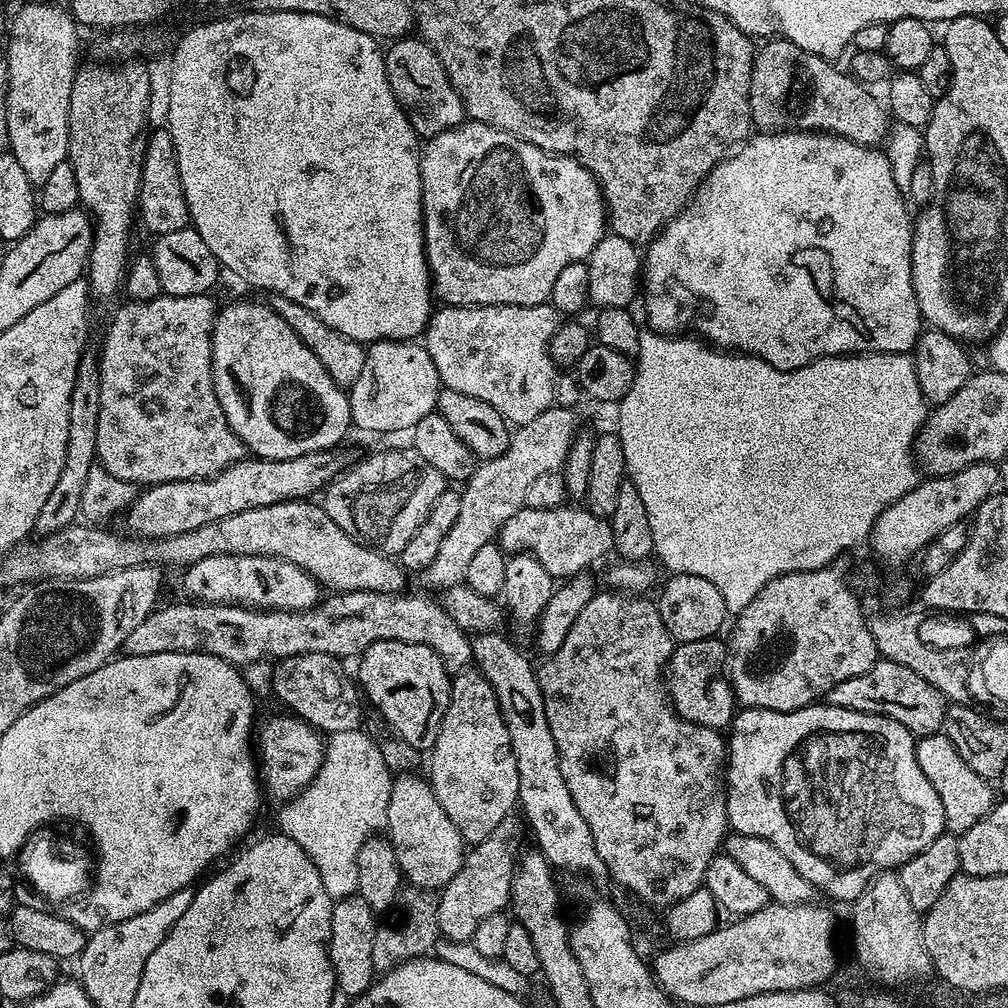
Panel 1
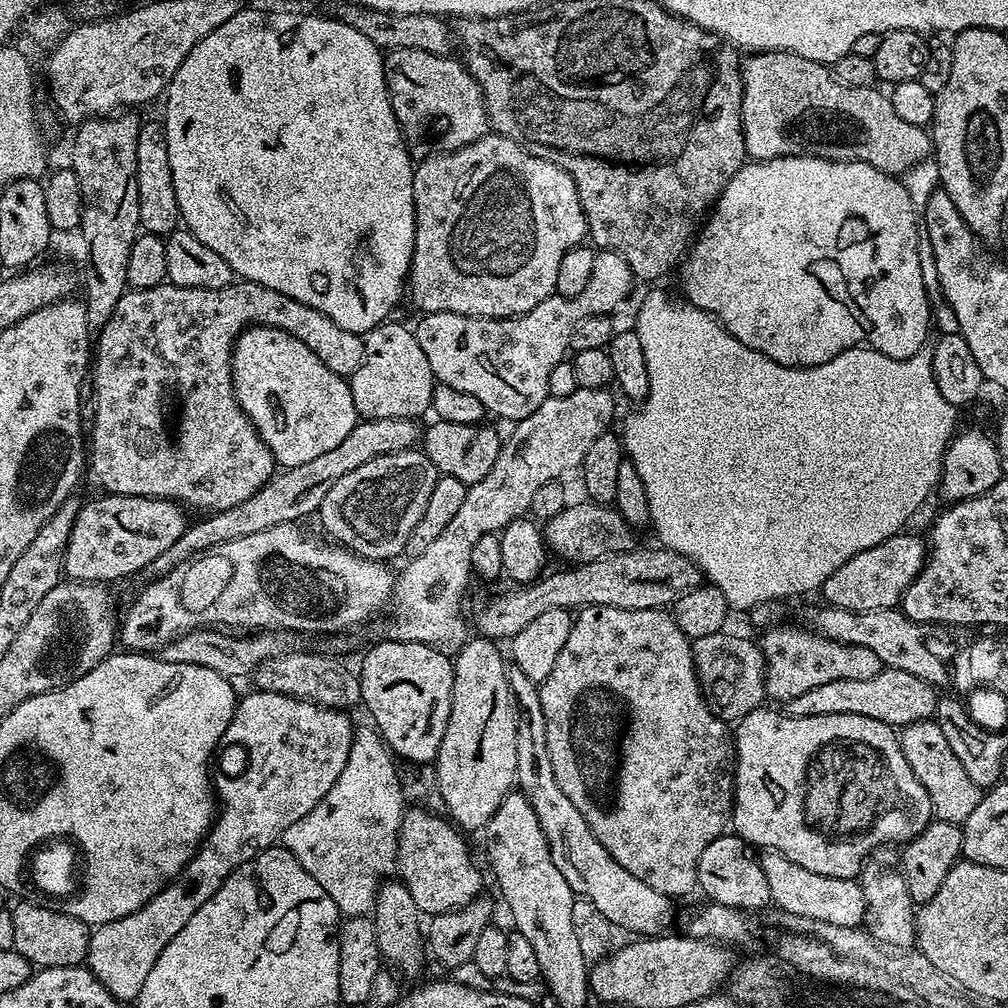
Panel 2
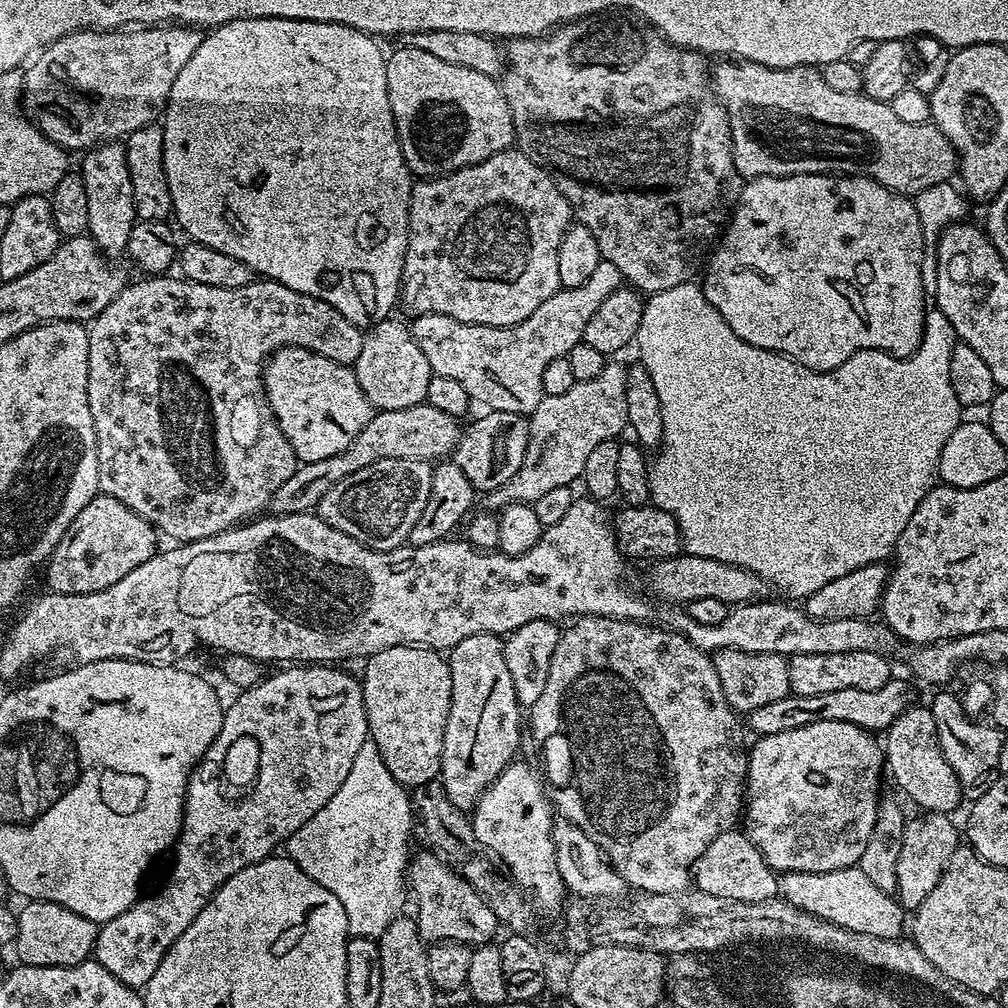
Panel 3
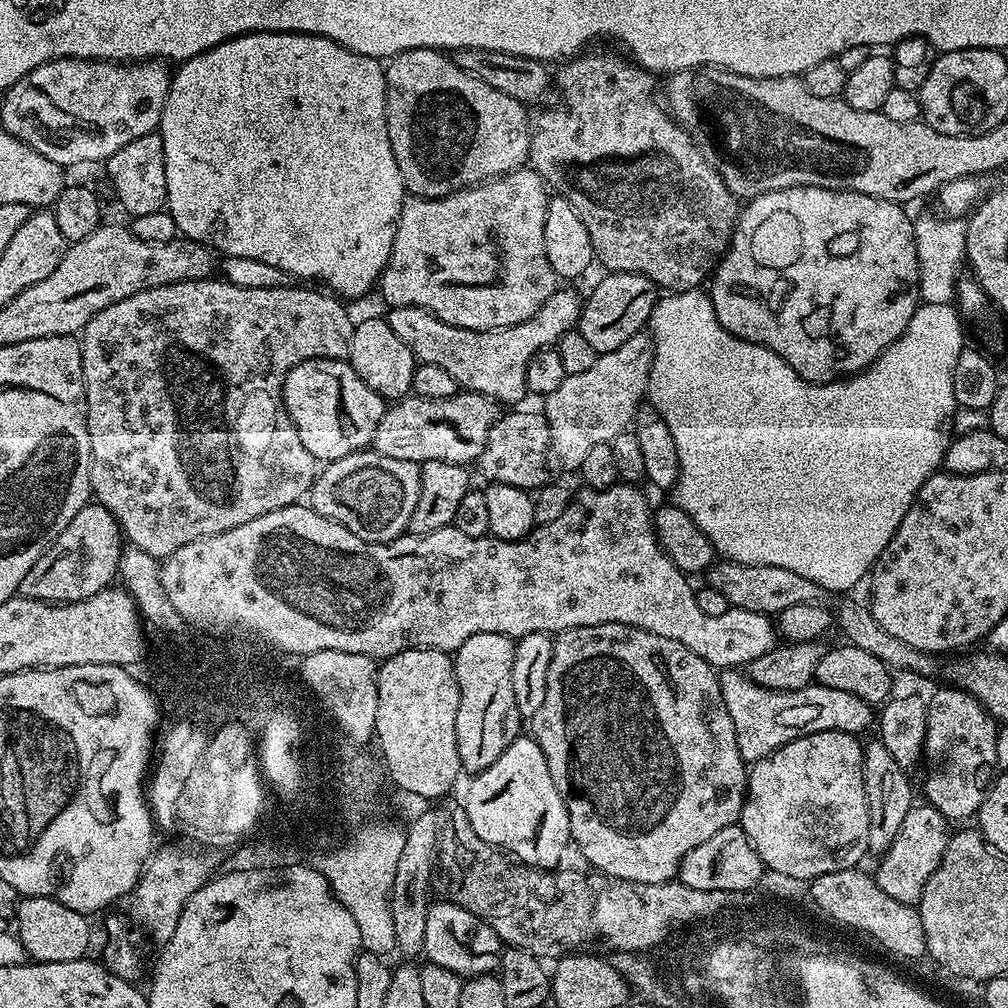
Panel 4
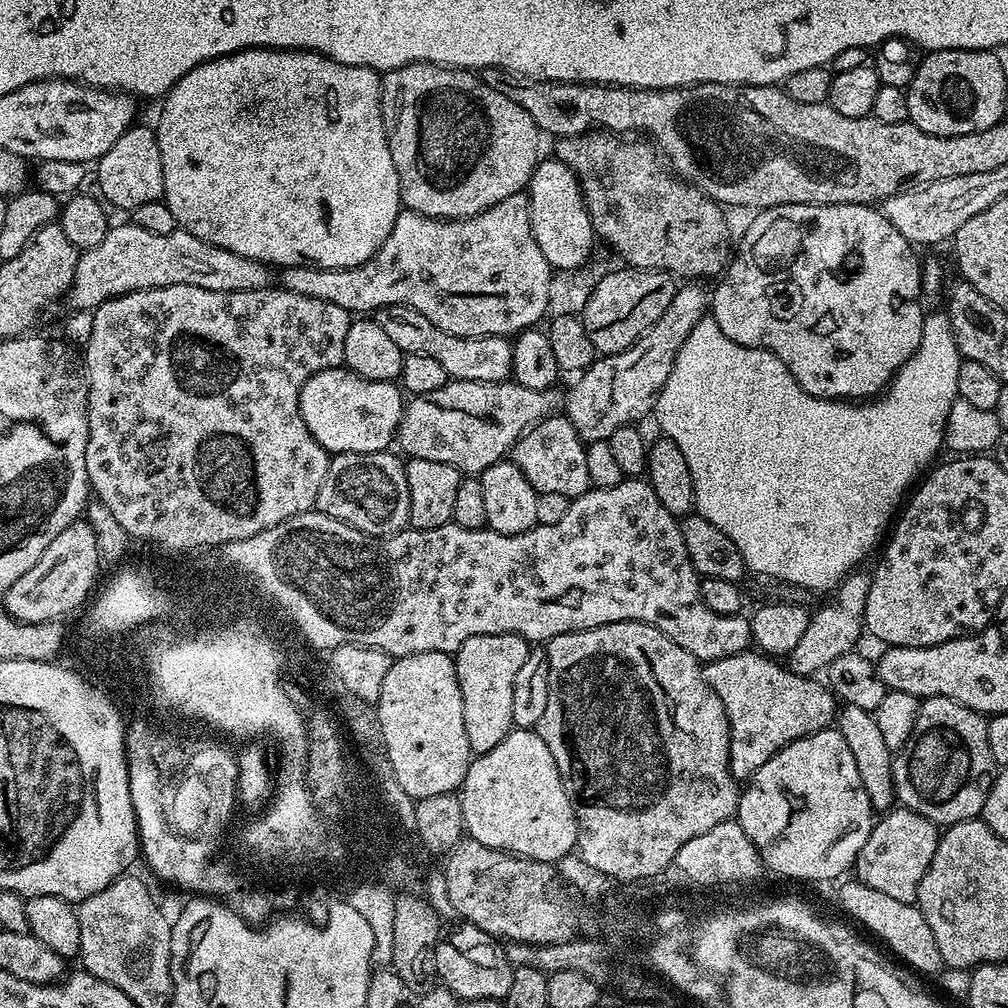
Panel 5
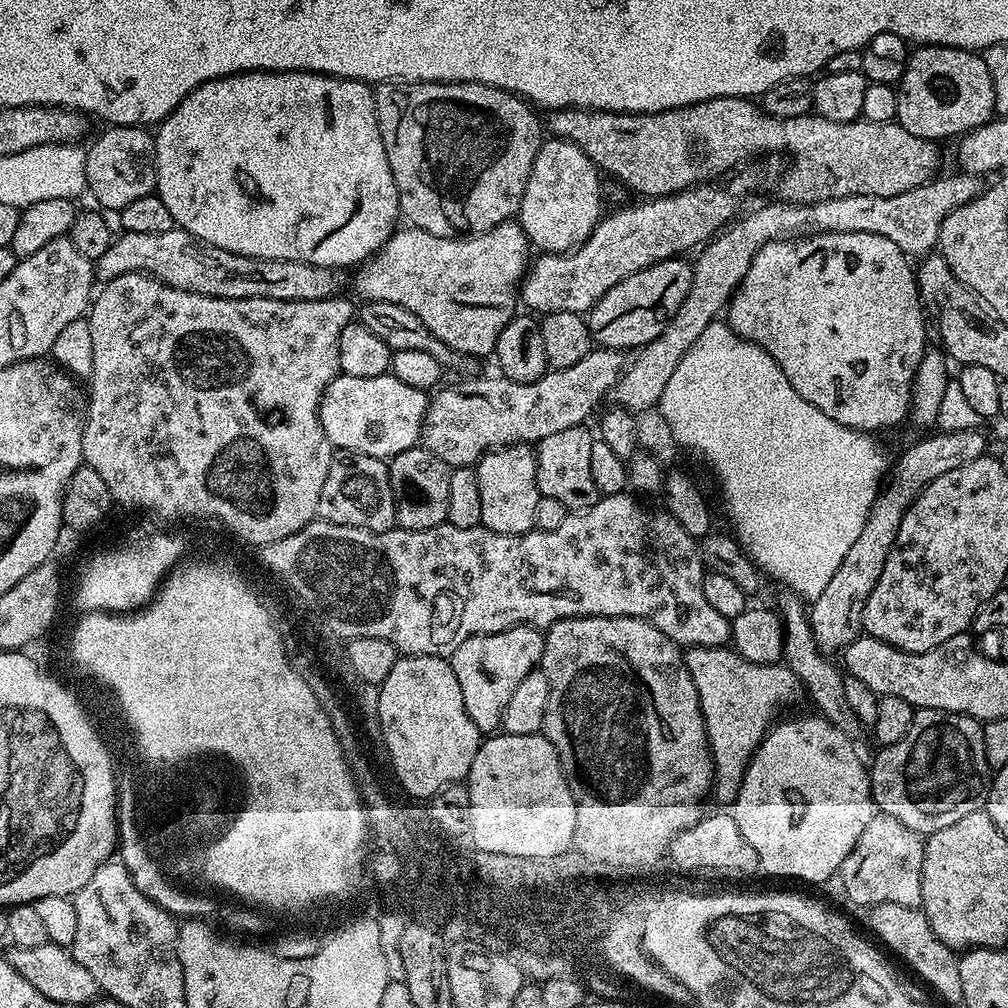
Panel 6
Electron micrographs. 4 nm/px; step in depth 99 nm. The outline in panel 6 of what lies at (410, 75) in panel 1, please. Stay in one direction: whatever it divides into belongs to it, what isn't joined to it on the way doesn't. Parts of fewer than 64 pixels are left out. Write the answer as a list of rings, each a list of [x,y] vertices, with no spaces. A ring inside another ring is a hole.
[[[434,80],[419,82],[389,82],[377,84],[374,88],[376,98],[376,117],[378,130],[382,138],[382,146],[386,150],[386,162],[390,162],[390,174],[394,174],[394,186],[398,190],[400,216],[411,227],[426,230],[426,234],[435,236],[463,236],[485,232],[502,222],[513,219],[520,211],[522,194],[526,190],[526,182],[530,178],[530,170],[534,166],[534,158],[538,154],[542,143],[542,120],[539,120],[532,111],[533,105],[519,97],[514,92],[507,92],[505,88],[495,88],[475,82],[458,82],[457,84],[437,84]]]

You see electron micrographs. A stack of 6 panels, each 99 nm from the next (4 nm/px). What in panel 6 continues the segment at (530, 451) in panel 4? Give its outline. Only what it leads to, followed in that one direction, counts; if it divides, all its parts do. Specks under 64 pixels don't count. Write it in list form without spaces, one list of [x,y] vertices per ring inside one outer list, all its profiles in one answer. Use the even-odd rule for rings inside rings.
[[[584,424],[570,426],[570,430],[558,430],[558,434],[550,434],[550,438],[542,438],[535,445],[536,481],[541,496],[555,498],[573,512],[594,506],[600,500],[598,486],[594,486],[594,478],[590,474],[590,446],[593,433],[587,432]]]

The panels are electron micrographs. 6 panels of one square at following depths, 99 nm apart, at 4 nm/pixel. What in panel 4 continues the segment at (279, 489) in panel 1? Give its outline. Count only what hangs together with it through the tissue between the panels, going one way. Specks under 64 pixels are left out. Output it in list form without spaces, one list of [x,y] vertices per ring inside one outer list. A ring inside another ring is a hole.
[[[89,502],[82,510],[78,510],[78,514],[74,514],[74,518],[70,518],[66,530],[58,534],[58,538],[45,550],[42,558],[34,562],[30,574],[22,578],[19,595],[29,596],[31,600],[45,600],[48,604],[69,604],[90,598],[117,579],[121,551],[122,533],[116,519],[112,517],[110,510],[106,510],[98,502]]]

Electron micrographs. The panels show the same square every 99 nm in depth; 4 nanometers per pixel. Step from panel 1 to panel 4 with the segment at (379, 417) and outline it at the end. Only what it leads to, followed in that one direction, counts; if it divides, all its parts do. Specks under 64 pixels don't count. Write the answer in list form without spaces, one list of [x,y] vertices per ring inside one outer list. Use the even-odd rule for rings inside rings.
[[[372,316],[369,320],[364,320],[355,325],[352,330],[352,341],[348,347],[347,359],[350,361],[352,369],[385,401],[399,402],[412,392],[414,382],[414,370],[417,366],[416,355],[390,330],[387,319]]]

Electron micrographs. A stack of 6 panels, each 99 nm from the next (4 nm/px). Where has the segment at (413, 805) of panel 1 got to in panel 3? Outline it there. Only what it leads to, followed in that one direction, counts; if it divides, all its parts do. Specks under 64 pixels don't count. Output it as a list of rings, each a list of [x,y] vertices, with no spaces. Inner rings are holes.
[[[435,851],[420,852],[411,857],[406,869],[410,892],[416,895],[415,919],[425,942],[453,940],[456,944],[479,946],[493,939],[498,921],[494,910],[476,893],[468,882],[453,872]]]

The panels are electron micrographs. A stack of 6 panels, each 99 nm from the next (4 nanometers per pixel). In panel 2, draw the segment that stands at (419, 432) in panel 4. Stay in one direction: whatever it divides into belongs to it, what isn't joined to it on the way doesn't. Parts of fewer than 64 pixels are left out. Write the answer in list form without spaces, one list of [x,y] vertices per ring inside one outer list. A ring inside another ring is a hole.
[[[406,418],[361,419],[354,430],[350,430],[350,434],[346,434],[346,438],[342,438],[342,442],[334,446],[334,450],[326,450],[326,454],[321,454],[319,458],[302,466],[277,471],[277,476],[273,475],[258,492],[246,498],[246,502],[232,506],[225,512],[214,512],[207,518],[197,519],[200,521],[197,524],[195,521],[185,530],[182,538],[178,538],[178,542],[174,542],[170,550],[158,554],[158,558],[148,564],[147,575],[150,574],[149,577],[152,578],[165,576],[171,568],[210,550],[210,546],[234,542],[234,538],[246,538],[246,534],[258,534],[258,530],[270,530],[270,526],[295,524],[303,521],[303,516],[308,516],[311,512],[312,515],[319,513],[322,498],[330,494],[330,486],[334,486],[338,478],[346,478],[346,474],[358,470],[358,466],[366,466],[366,462],[374,462],[374,458],[382,458],[391,452],[409,451],[415,445],[412,443],[415,440],[417,443],[422,436],[421,425],[416,424],[419,423],[415,419]]]

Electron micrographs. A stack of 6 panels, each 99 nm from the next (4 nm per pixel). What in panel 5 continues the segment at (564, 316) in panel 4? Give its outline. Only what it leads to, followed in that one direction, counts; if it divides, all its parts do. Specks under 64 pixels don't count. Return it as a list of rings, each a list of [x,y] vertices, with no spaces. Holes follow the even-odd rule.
[[[391,304],[385,308],[377,308],[374,318],[382,331],[392,339],[406,354],[426,354],[426,358],[434,358],[446,370],[446,374],[454,380],[473,380],[474,382],[498,382],[506,380],[512,374],[512,340],[506,336],[479,336],[470,338],[446,334],[446,330],[438,330],[426,314],[414,310],[405,304]]]

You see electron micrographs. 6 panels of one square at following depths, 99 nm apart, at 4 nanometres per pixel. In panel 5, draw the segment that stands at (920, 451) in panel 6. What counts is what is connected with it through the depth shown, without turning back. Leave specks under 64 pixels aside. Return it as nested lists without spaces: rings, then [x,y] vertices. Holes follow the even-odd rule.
[[[853,570],[836,585],[831,593],[832,604],[825,608],[820,608],[817,612],[811,613],[806,634],[802,634],[802,639],[798,646],[786,658],[786,666],[795,676],[811,676],[823,673],[842,654],[853,651],[857,647],[856,643],[862,636],[862,621],[864,619],[864,607],[866,598],[870,594],[871,575],[866,571]]]

